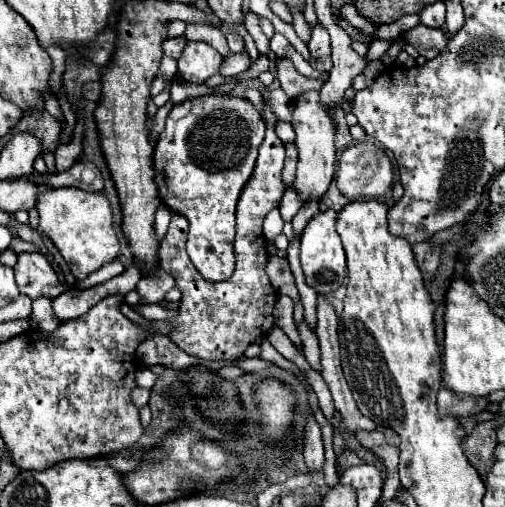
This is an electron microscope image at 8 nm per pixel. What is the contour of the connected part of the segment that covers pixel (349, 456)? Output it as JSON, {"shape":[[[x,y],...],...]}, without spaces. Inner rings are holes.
{"shape":[[[345,449],[345,453],[341,455],[341,457],[337,457],[337,473],[341,475],[343,473],[343,469],[345,467],[351,467],[351,465],[359,465],[359,463],[363,463],[351,449]]]}

